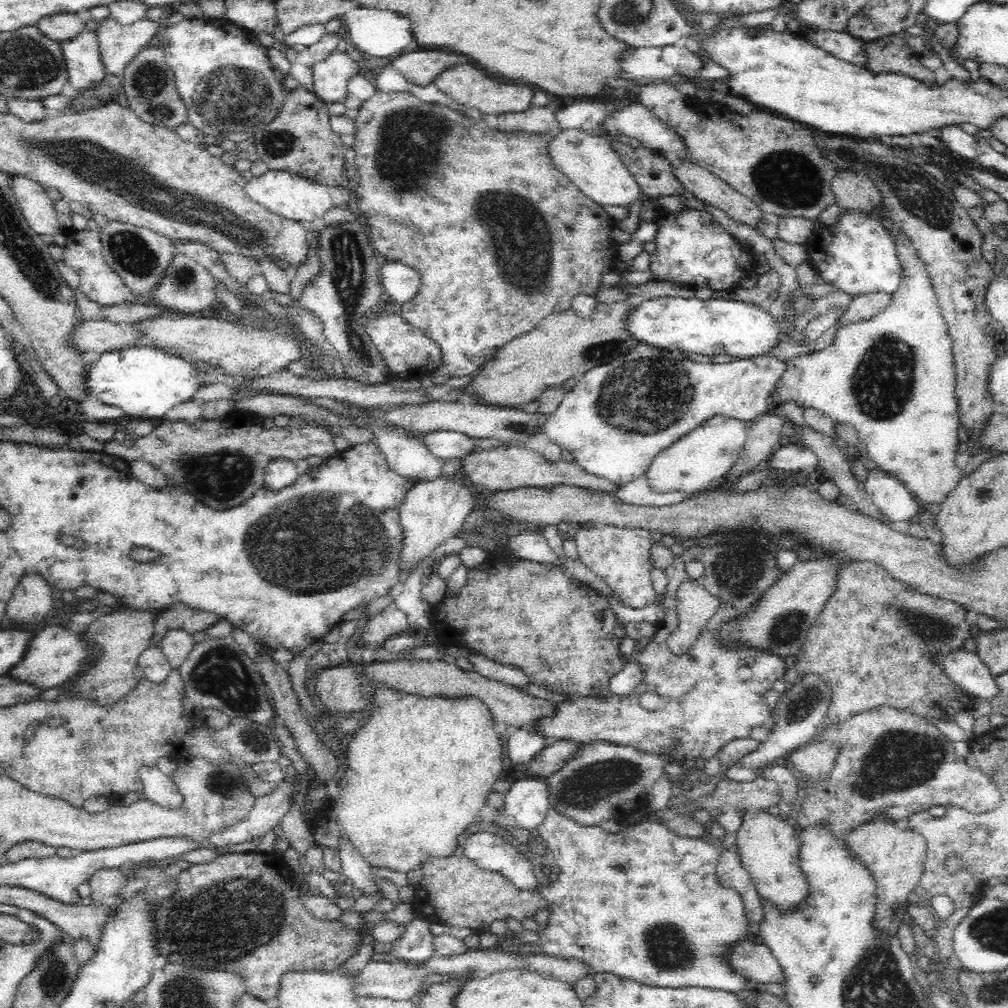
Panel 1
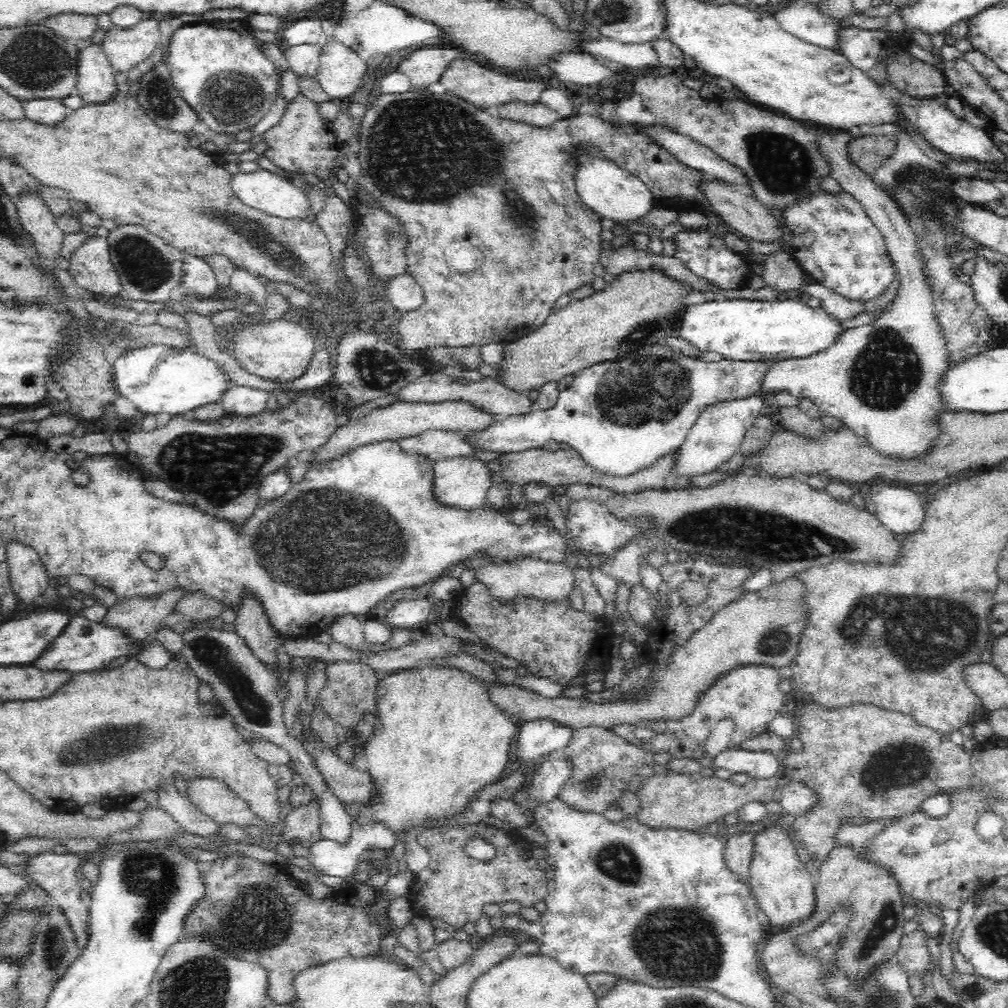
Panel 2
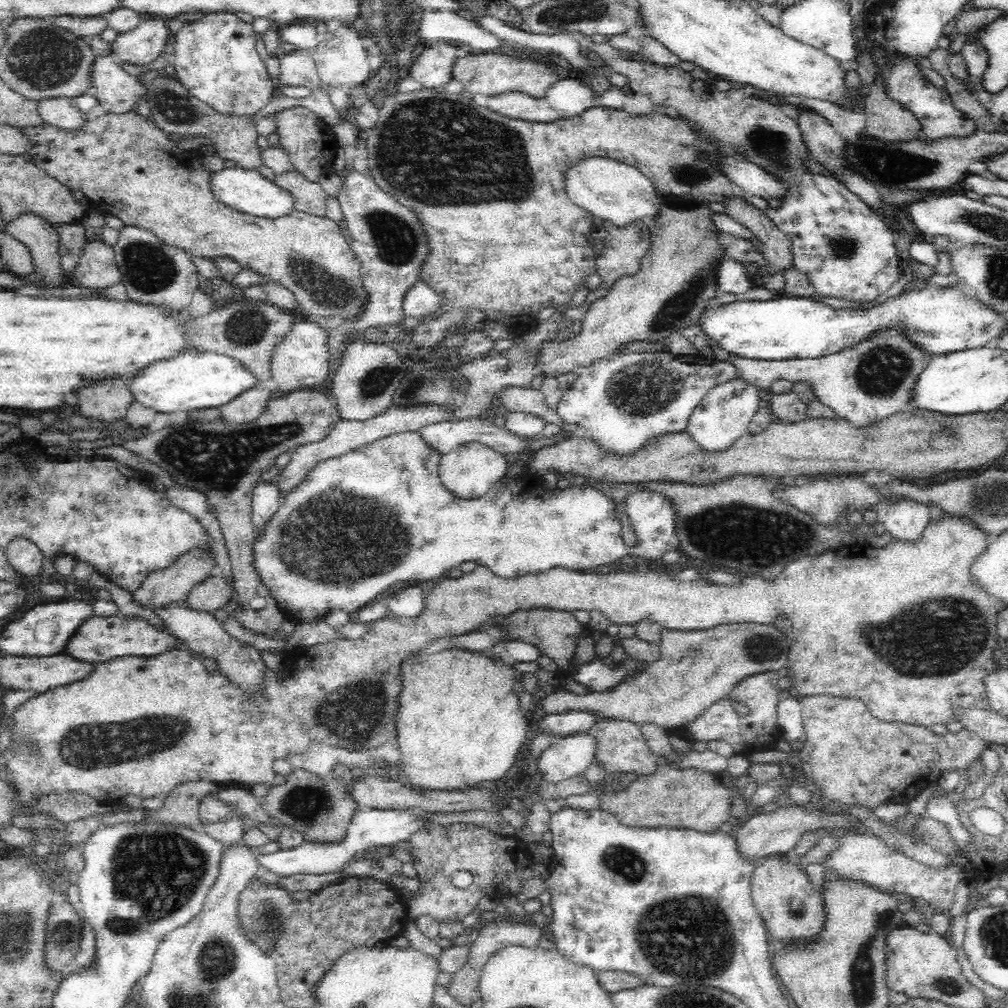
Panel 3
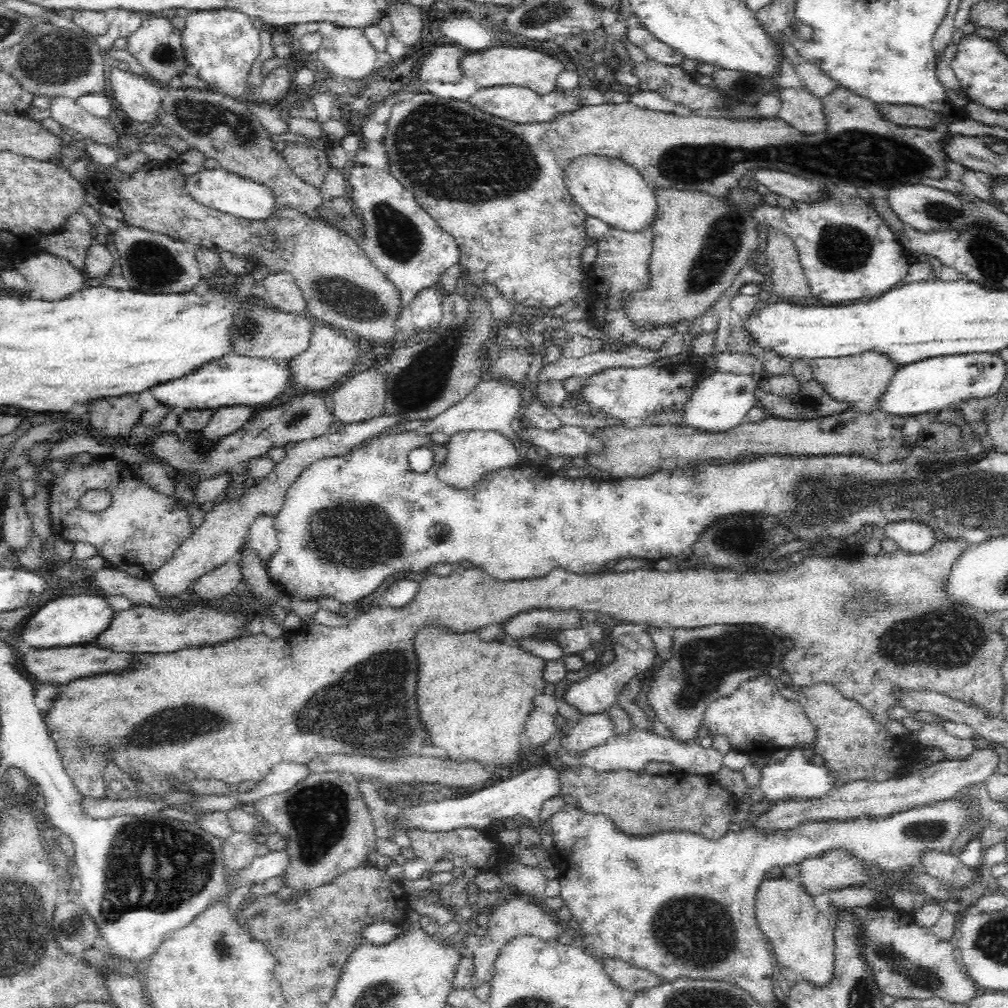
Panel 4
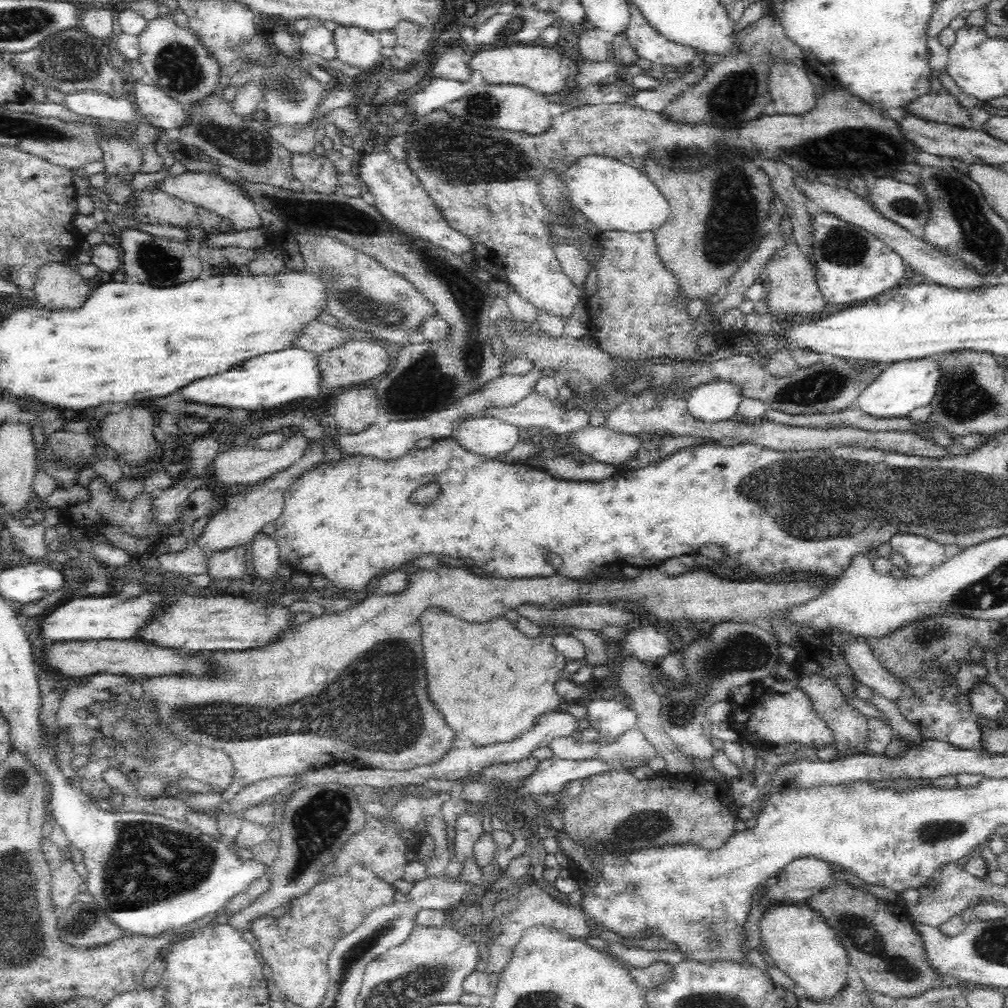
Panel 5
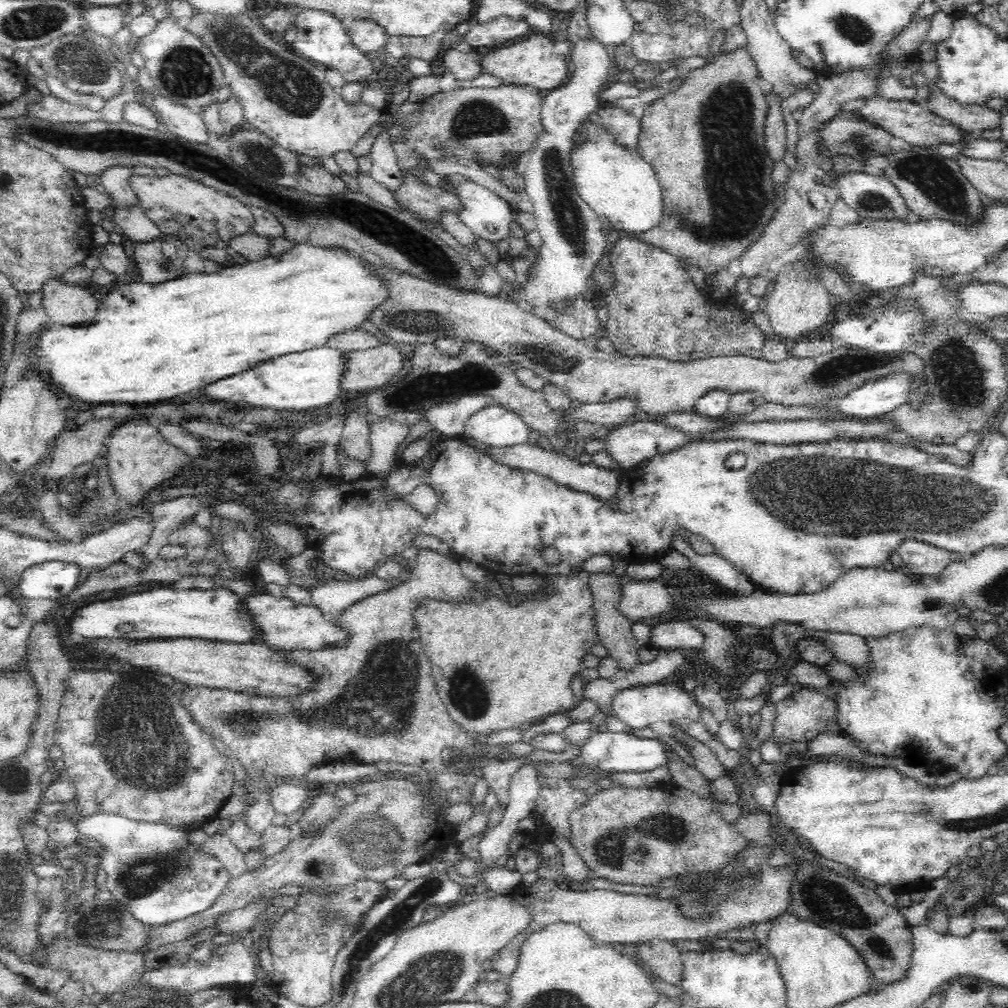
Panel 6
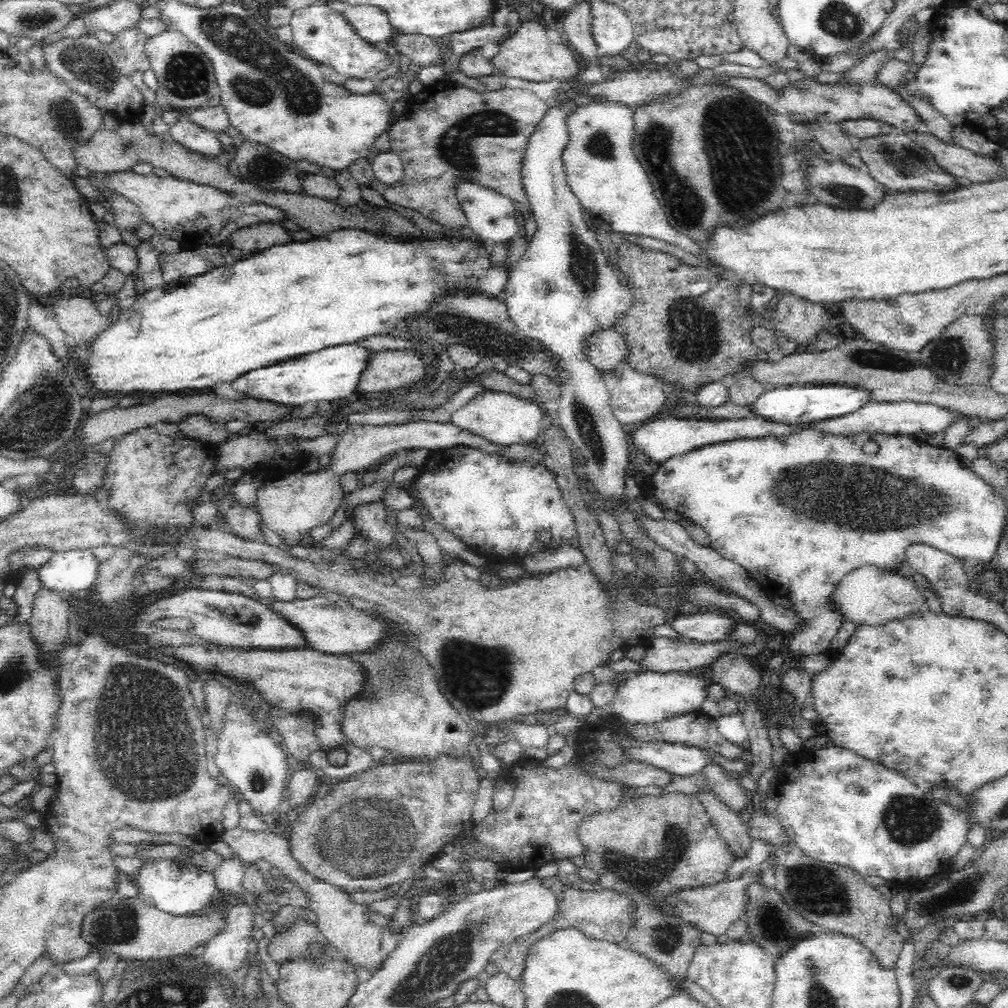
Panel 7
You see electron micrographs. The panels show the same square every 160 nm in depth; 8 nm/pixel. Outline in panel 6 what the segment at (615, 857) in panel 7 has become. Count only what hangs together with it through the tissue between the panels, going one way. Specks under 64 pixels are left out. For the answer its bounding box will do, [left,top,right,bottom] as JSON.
[568,782,749,984]

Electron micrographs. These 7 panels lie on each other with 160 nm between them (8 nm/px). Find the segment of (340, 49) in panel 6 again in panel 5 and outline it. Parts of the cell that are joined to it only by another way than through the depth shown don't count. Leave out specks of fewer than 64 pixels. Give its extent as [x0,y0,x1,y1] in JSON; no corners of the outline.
[298,24,337,60]

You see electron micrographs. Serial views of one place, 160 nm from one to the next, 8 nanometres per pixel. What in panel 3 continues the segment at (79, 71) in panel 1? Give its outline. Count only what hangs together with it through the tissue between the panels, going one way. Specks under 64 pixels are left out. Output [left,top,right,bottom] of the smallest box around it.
[92,54,148,114]

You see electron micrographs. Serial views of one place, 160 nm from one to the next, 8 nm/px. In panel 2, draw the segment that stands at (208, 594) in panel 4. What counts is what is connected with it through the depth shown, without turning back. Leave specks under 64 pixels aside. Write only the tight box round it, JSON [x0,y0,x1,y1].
[174,591,224,622]

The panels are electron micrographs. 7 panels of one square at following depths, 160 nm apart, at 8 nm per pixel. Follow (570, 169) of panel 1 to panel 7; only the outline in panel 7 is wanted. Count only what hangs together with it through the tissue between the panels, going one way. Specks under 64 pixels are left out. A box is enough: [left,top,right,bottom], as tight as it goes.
[560,102,694,250]

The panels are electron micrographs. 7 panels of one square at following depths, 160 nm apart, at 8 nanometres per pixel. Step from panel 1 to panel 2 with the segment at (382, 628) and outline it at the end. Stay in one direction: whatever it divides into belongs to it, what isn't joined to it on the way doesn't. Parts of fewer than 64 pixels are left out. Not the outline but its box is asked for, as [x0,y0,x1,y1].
[385,599,434,629]

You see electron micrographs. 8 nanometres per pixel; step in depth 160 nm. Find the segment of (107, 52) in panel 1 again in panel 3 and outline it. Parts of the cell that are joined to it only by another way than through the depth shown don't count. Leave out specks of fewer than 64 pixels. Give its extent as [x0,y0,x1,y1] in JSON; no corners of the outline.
[111,17,175,66]

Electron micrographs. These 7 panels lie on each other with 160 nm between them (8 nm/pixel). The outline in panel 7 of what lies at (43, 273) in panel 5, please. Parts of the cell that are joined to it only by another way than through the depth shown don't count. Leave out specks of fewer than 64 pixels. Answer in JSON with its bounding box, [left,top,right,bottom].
[53,299,111,348]

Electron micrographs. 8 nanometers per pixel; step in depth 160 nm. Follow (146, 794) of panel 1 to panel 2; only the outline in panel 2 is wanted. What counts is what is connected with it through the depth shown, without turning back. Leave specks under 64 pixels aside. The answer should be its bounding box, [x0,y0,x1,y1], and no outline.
[157,784,221,838]

